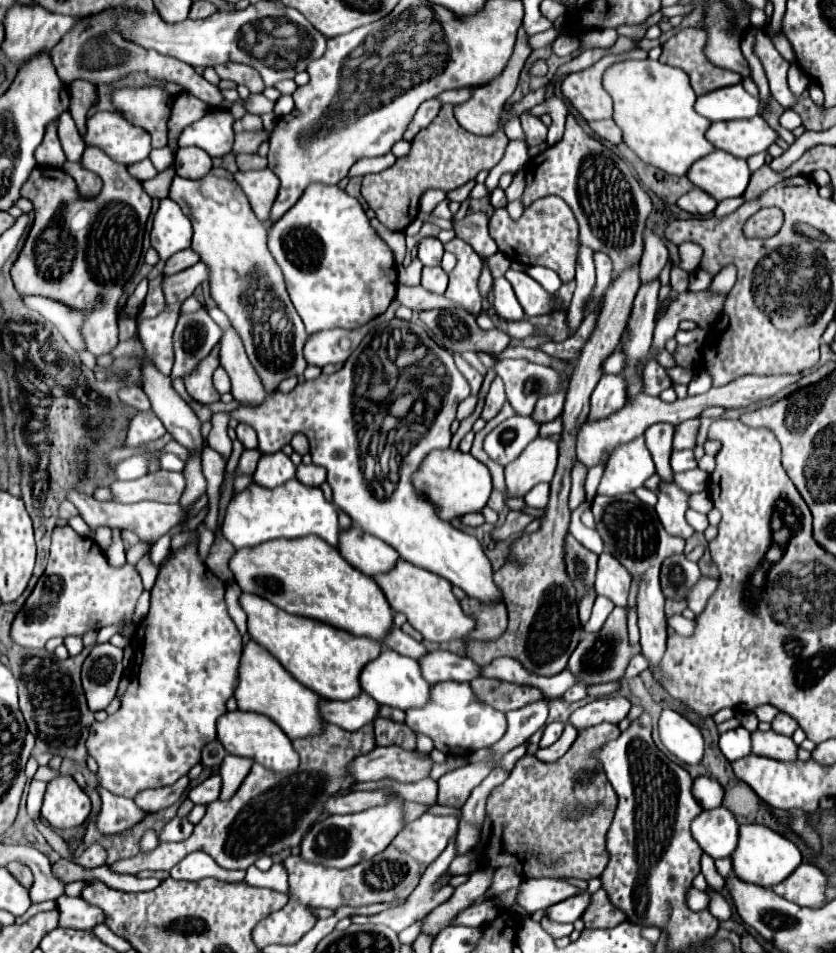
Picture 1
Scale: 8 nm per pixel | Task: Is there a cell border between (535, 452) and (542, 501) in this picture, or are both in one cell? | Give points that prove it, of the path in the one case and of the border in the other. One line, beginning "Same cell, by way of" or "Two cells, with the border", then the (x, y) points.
Two cells, with the border (524, 498), (524, 495), (526, 495), (526, 493), (529, 493), (530, 489), (533, 489), (536, 485), (545, 482), (548, 482), (550, 484)

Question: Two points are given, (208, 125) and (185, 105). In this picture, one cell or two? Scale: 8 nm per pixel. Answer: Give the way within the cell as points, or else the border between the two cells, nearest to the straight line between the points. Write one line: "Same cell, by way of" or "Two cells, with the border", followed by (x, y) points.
Two cells, with the border (179, 148), (177, 140), (181, 132), (190, 123), (194, 123), (194, 121), (204, 117), (209, 108)

